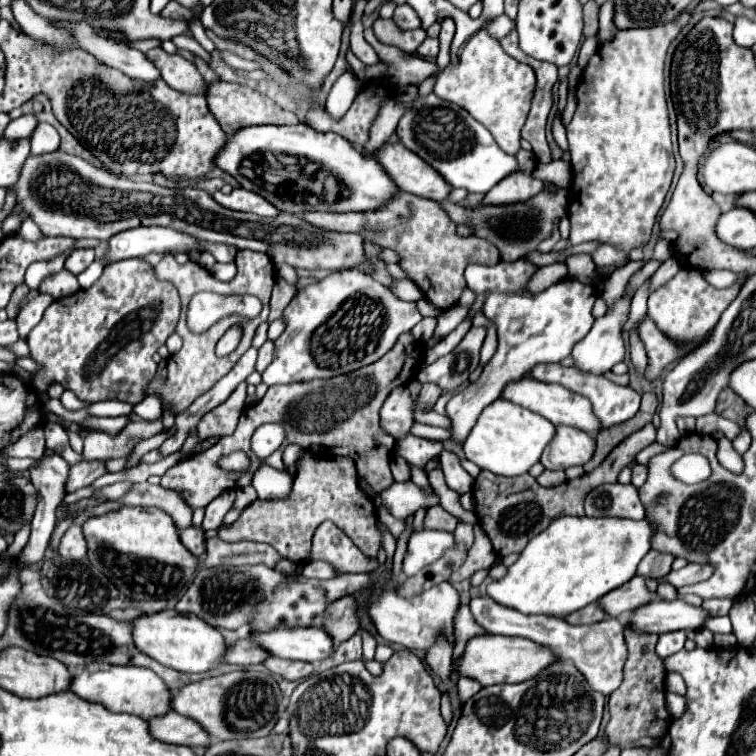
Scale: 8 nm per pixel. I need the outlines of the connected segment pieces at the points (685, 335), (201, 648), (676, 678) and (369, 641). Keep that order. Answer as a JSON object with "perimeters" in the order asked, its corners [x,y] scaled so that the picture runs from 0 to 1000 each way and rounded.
{"perimeters":[[[[903,354],[880,378],[874,378],[872,384],[866,384],[858,392],[858,415],[856,418],[893,455],[898,455],[898,458],[917,458],[917,455],[927,452],[935,444],[935,439],[951,426],[954,413],[975,392],[975,386],[978,386],[978,381],[980,381],[980,376],[983,376],[985,368],[988,368],[988,362],[980,362],[972,378],[951,384],[951,381],[940,378],[927,365],[925,357],[909,357],[909,354]]],[[[213,807],[205,812],[192,812],[176,823],[176,847],[179,854],[200,868],[202,873],[213,876],[221,884],[263,892],[282,884],[282,878],[295,876],[295,865],[300,862],[300,852],[295,839],[258,815],[239,815],[231,807]]],[[[882,892],[882,913],[893,918],[906,918],[906,902],[898,892]]],[[[485,833],[475,836],[480,844],[480,873],[493,873],[496,870],[496,857],[499,857],[499,847],[493,839],[488,839]]]]}

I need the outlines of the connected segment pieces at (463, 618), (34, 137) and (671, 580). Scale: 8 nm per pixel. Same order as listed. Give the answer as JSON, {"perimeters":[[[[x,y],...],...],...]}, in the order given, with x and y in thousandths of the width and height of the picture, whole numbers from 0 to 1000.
{"perimeters":[[[[610,799],[602,815],[601,823],[602,845],[604,847],[599,860],[598,874],[606,873],[614,864],[614,857],[618,848],[630,840],[646,839],[638,829],[635,829],[623,812],[619,800]]],[[[52,164],[46,169],[46,175],[41,177],[41,201],[46,206],[73,201],[73,198],[78,198],[78,185],[81,185],[78,183],[78,175],[70,167]]],[[[909,746],[906,751],[901,751],[896,757],[885,757],[877,767],[869,767],[869,770],[882,770],[882,772],[888,772],[893,778],[901,778],[901,775],[909,775],[909,772],[919,772],[919,770],[935,767],[940,759],[943,759],[940,749]]]]}

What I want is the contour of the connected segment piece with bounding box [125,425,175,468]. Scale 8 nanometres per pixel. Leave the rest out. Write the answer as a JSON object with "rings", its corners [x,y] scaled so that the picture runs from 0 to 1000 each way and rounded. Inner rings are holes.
{"rings":[[[231,562],[222,571],[213,571],[197,581],[184,585],[171,606],[165,619],[180,616],[189,606],[189,603],[200,595],[209,594],[216,585],[231,573]]]}

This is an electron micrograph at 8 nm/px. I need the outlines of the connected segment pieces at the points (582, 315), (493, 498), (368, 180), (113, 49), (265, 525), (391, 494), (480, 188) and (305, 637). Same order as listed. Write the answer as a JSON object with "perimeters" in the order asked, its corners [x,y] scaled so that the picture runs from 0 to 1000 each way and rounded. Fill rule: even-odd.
{"perimeters":[[[[694,341],[684,347],[660,347],[660,352],[623,349],[615,357],[618,378],[628,389],[644,389],[636,410],[657,431],[660,458],[652,474],[639,484],[636,497],[615,516],[604,519],[591,534],[591,550],[599,558],[597,569],[604,585],[618,579],[636,542],[655,532],[673,505],[692,500],[710,481],[739,479],[750,474],[758,455],[774,447],[787,426],[782,407],[790,397],[790,381],[784,376],[769,376],[766,370],[747,368],[718,386],[702,389],[697,384],[697,373],[708,360],[710,352]]],[[[858,558],[848,569],[829,577],[819,590],[813,590],[811,598],[800,606],[800,611],[792,619],[787,619],[782,627],[771,627],[769,632],[750,635],[734,646],[718,646],[702,627],[692,627],[684,632],[668,632],[668,630],[655,630],[644,622],[636,622],[636,627],[631,630],[626,640],[628,680],[631,680],[636,698],[647,709],[657,735],[689,730],[692,722],[697,722],[697,717],[708,712],[708,706],[716,706],[729,693],[729,688],[739,683],[750,683],[750,680],[774,683],[771,677],[774,656],[795,640],[816,638],[819,624],[827,616],[832,616],[840,608],[840,603],[864,585],[866,585],[866,563]]],[[[390,164],[390,167],[329,167],[329,169],[321,169],[313,177],[303,180],[300,190],[292,196],[292,201],[287,204],[284,214],[287,214],[287,220],[292,225],[306,230],[324,251],[332,251],[332,254],[348,259],[351,265],[356,265],[372,280],[385,280],[385,283],[398,283],[398,280],[406,280],[406,278],[425,278],[425,280],[496,280],[496,278],[507,275],[507,270],[512,270],[517,262],[522,262],[530,254],[528,246],[522,246],[522,241],[515,235],[515,230],[507,228],[507,220],[496,209],[480,206],[454,180],[448,180],[443,175],[419,175],[406,164]],[[351,201],[401,206],[406,212],[422,214],[430,225],[440,228],[440,233],[446,238],[451,238],[464,254],[462,254],[462,259],[454,259],[451,265],[446,265],[440,270],[435,270],[435,267],[419,267],[419,270],[398,267],[398,270],[390,270],[388,265],[369,262],[369,257],[364,257],[364,249],[361,246],[345,246],[343,233],[340,233],[340,204],[351,204]]],[[[73,29],[73,34],[89,37],[118,71],[131,77],[136,85],[160,93],[171,103],[189,106],[189,108],[205,108],[213,103],[208,87],[189,69],[171,63],[160,56],[152,56],[147,50],[126,48],[126,40],[115,29],[104,29],[104,32]]],[[[403,598],[390,614],[393,627],[382,659],[332,664],[327,672],[321,672],[319,683],[308,693],[290,696],[287,709],[300,717],[319,717],[319,714],[353,717],[385,743],[403,746],[409,743],[411,709],[417,698],[425,690],[438,688],[467,714],[467,720],[480,733],[499,735],[499,728],[504,722],[504,706],[496,696],[496,669],[493,661],[485,653],[480,653],[480,648],[472,643],[467,608],[454,603],[422,606],[417,601]]],[[[544,635],[520,638],[501,656],[504,656],[507,669],[528,688],[541,688],[544,683],[549,683],[552,675],[557,675],[557,672],[565,675],[565,672],[581,667],[581,653],[575,648],[565,651],[562,646],[546,640]]],[[[538,114],[528,119],[528,132],[544,138],[536,153],[528,159],[525,180],[530,190],[544,201],[554,204],[565,217],[570,217],[599,249],[615,249],[618,254],[647,254],[657,241],[681,230],[687,225],[684,212],[668,204],[649,175],[618,151],[610,140],[583,132],[575,124],[552,130],[552,116]]],[[[396,831],[396,833],[358,833],[353,839],[332,839],[332,847],[356,860],[358,868],[425,876],[440,868],[438,841],[427,831]]]]}

